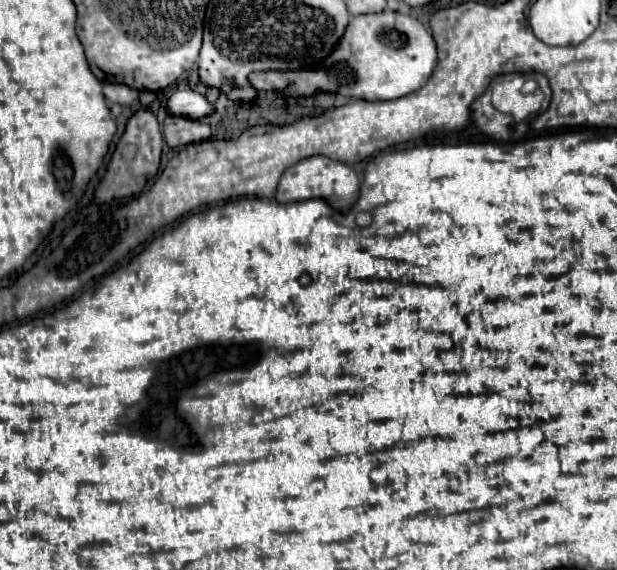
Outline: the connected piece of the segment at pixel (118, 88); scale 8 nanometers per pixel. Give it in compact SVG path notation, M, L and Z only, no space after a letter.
M106 83L104 85L104 97L110 103L118 103L118 105L132 105L138 99L138 91L128 87L128 85L114 85L114 83Z

